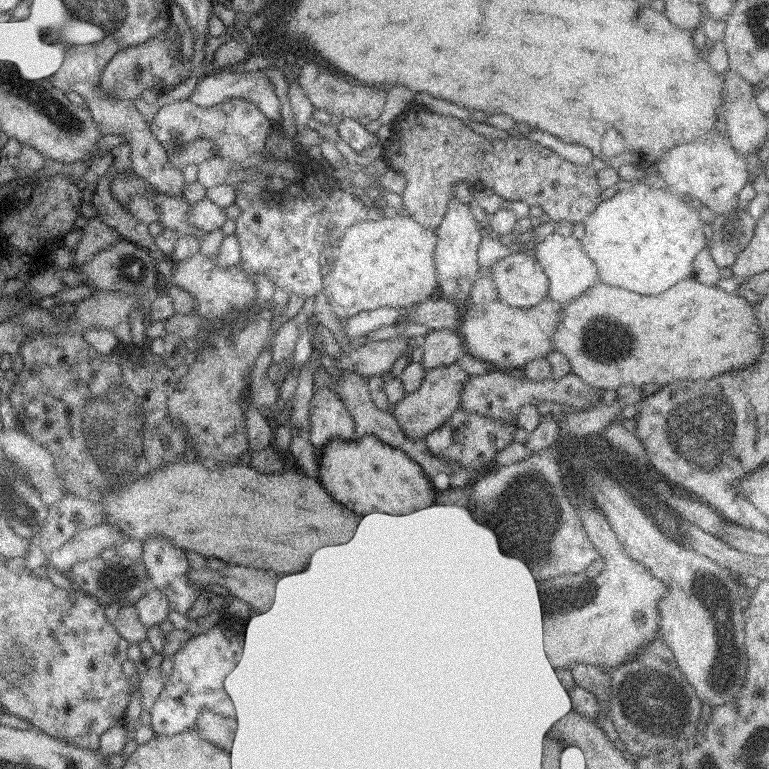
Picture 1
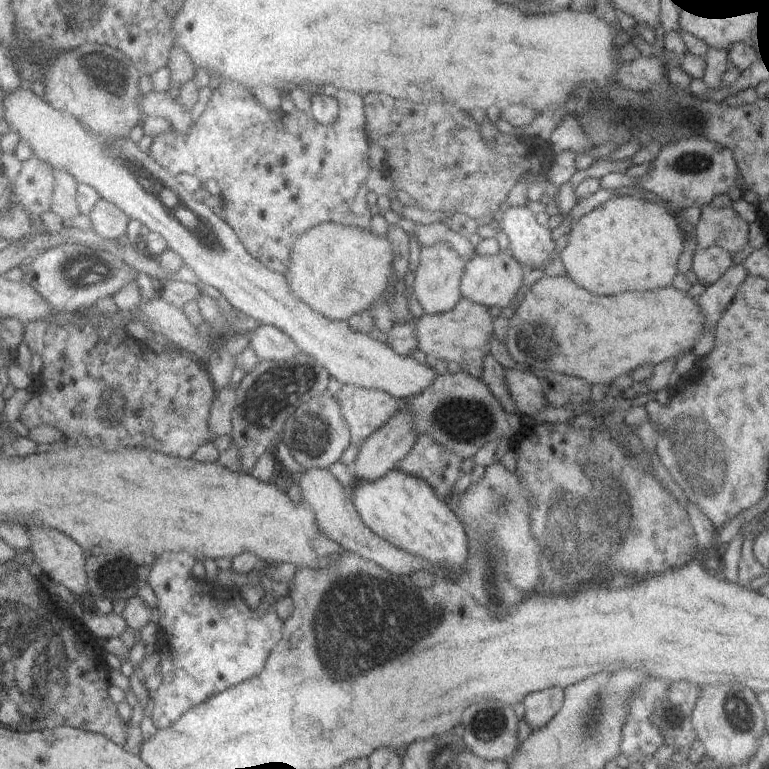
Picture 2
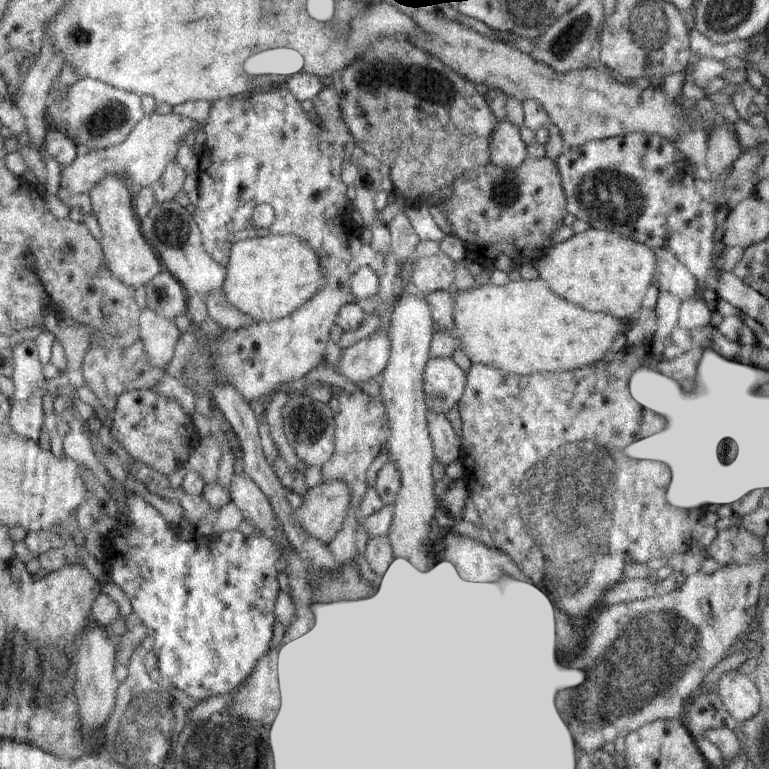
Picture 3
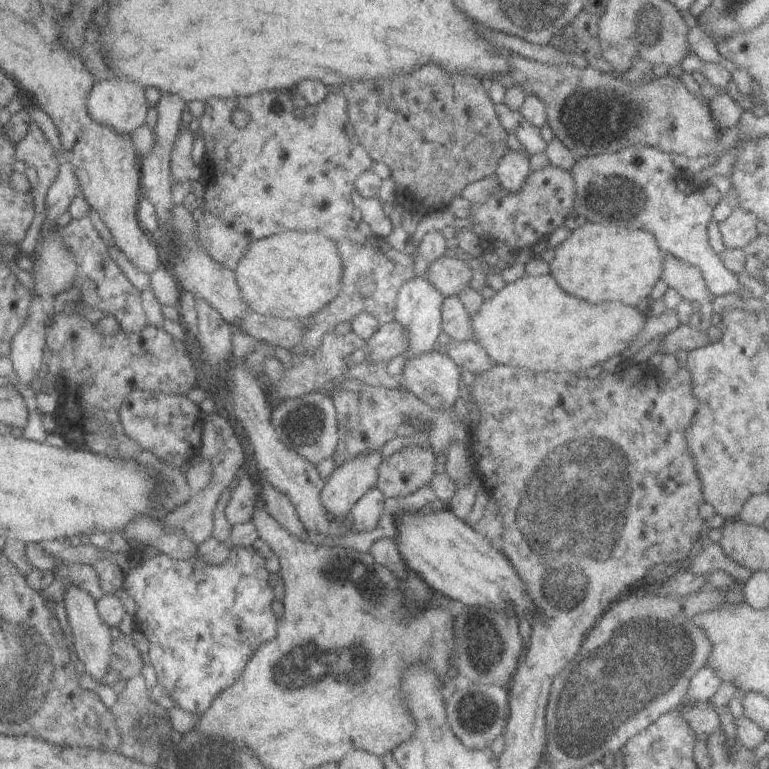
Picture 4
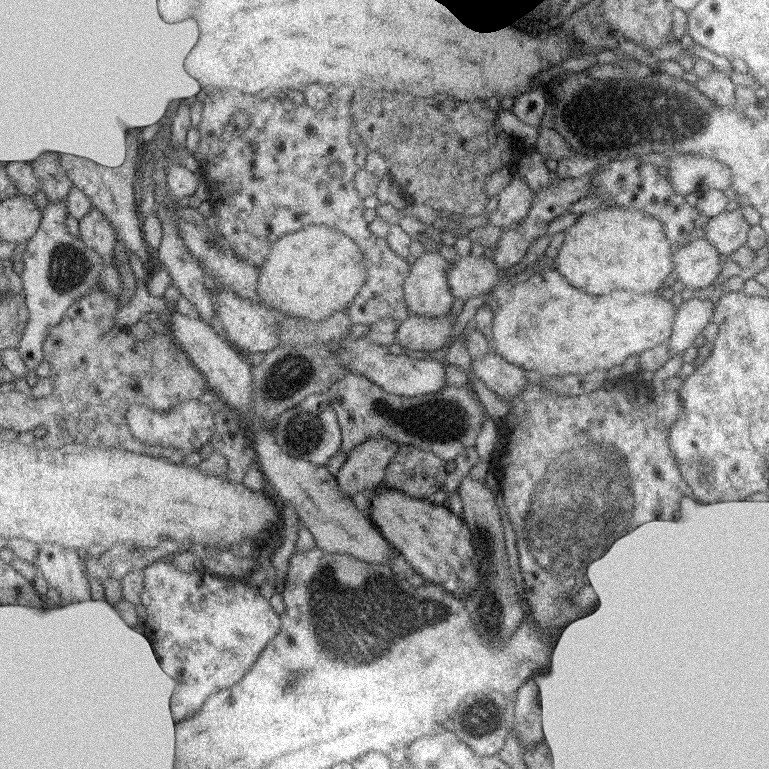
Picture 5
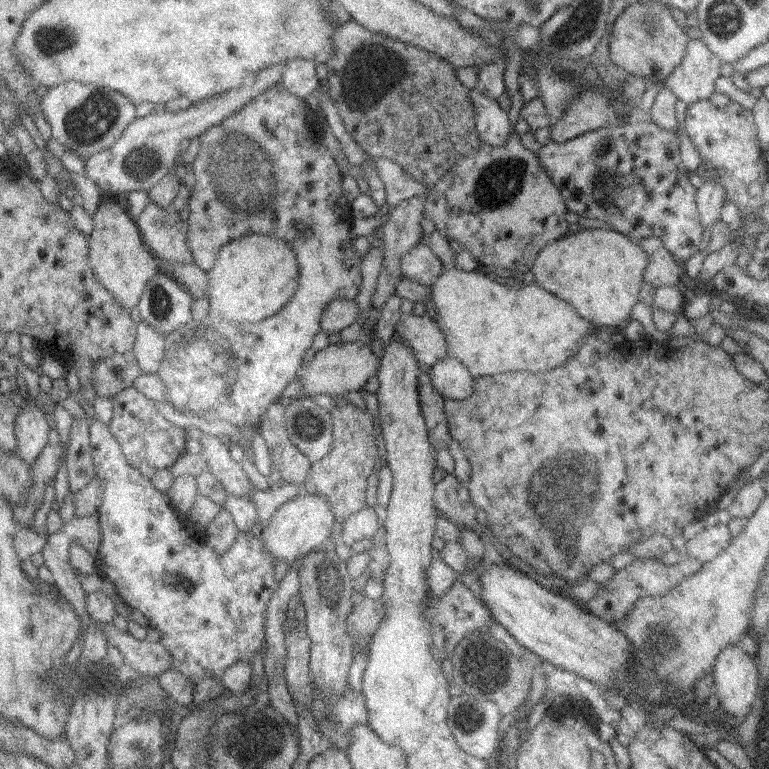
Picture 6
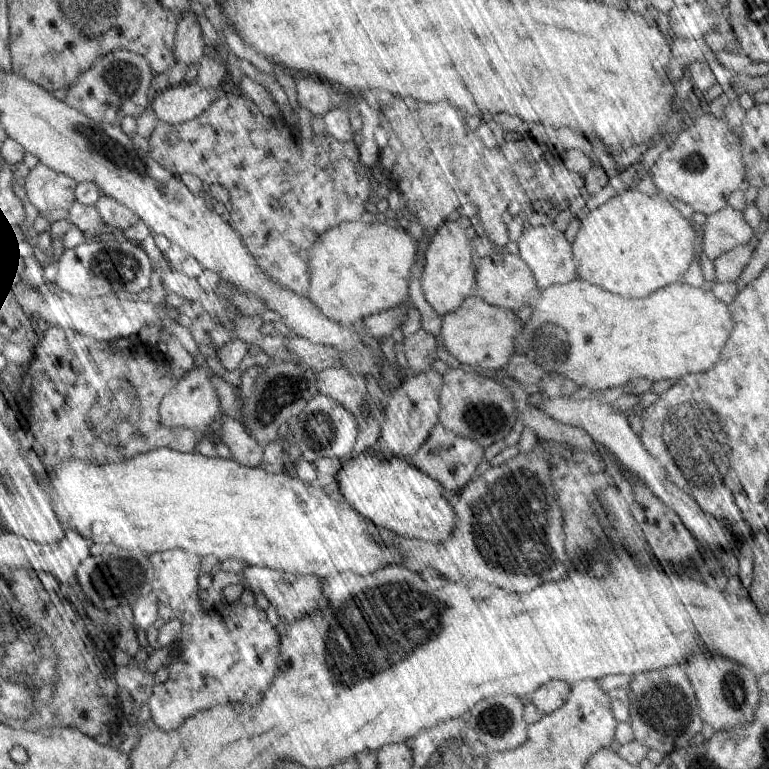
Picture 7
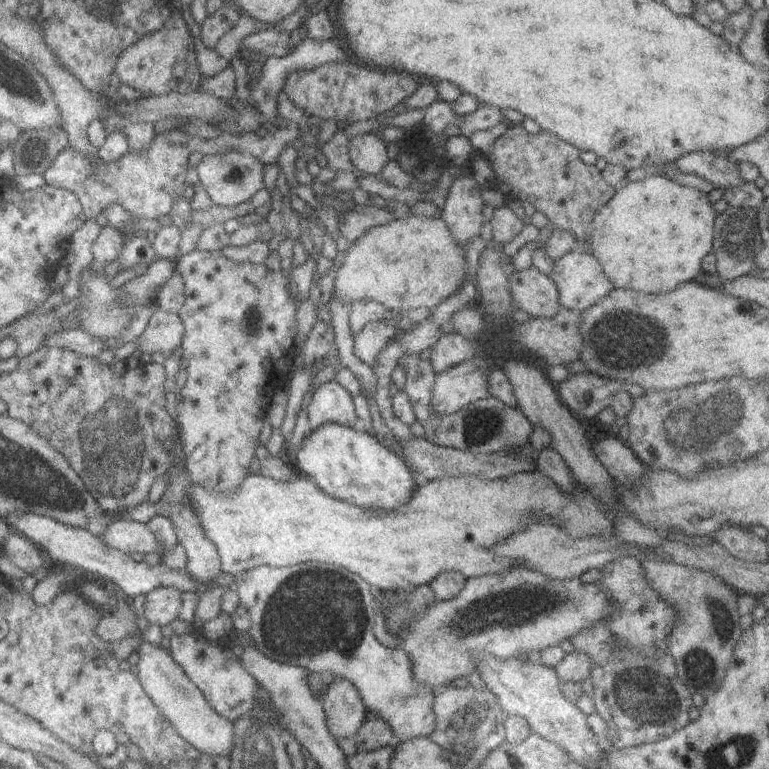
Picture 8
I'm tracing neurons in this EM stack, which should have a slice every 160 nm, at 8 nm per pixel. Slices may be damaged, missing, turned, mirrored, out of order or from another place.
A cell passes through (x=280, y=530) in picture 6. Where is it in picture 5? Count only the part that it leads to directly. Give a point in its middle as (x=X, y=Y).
(x=365, y=470)

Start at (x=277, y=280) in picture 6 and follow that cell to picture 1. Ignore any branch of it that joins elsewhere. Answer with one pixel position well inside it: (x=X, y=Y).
(x=386, y=264)

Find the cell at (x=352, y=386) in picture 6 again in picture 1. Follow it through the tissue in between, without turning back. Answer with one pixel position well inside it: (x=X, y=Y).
(x=507, y=338)

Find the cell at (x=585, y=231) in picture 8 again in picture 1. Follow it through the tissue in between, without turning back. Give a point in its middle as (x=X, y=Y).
(x=434, y=153)

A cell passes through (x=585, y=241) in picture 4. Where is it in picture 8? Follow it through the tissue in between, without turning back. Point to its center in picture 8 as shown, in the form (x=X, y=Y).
(x=651, y=238)

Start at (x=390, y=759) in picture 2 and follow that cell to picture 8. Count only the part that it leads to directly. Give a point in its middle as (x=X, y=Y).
(x=417, y=764)

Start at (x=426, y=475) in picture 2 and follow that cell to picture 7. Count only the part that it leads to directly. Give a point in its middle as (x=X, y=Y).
(x=452, y=460)

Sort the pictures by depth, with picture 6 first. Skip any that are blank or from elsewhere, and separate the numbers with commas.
6, 3, 4, 5, 2, 7, 1, 8

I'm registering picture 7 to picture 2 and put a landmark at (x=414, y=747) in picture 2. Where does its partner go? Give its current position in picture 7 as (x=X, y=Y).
(x=414, y=747)

